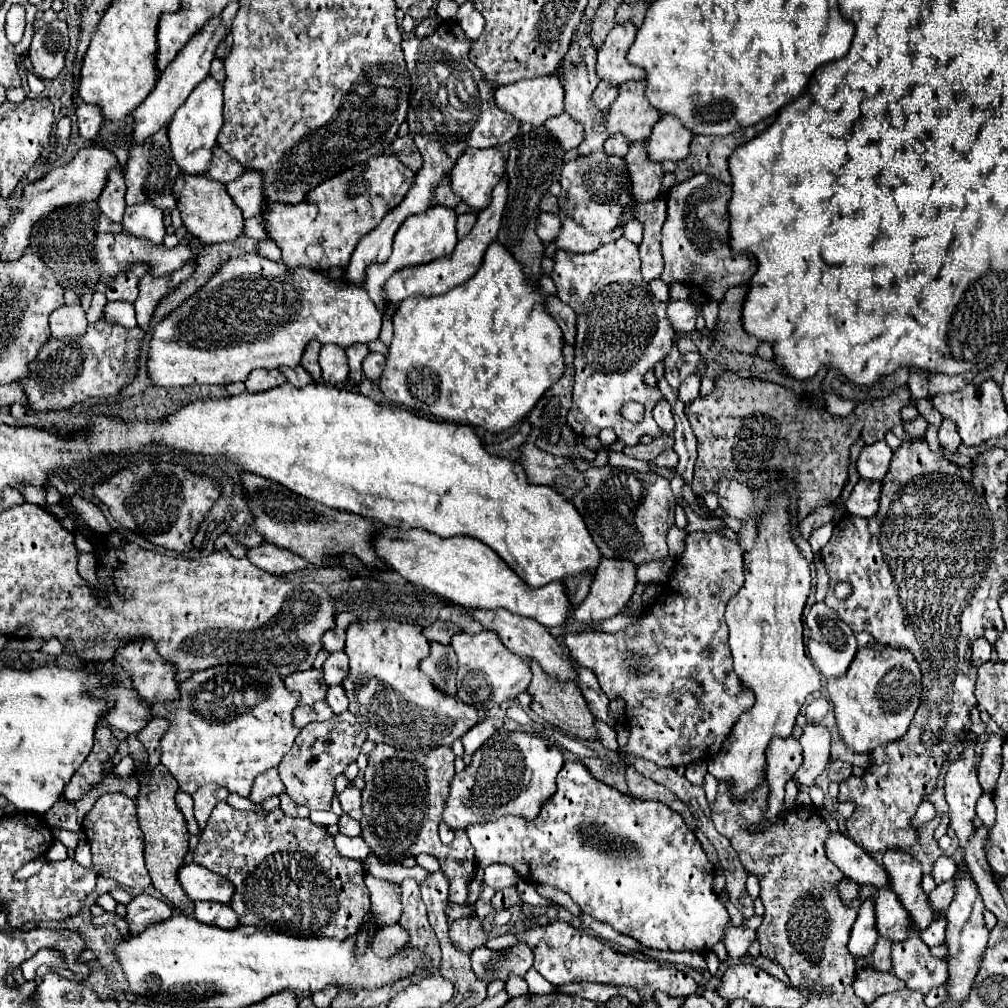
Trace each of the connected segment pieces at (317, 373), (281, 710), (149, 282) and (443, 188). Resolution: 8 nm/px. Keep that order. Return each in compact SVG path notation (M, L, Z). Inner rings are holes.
M310 341L310 345L306 347L304 355L302 355L302 367L310 373L310 377L314 381L320 381L322 379L322 371L320 371L320 365L318 365L318 353L320 353L320 343L318 341Z
M218 665L218 667L210 667L210 669L206 669L206 671L196 671L196 673L192 673L192 677L190 679L186 679L184 683L180 683L180 699L178 701L172 701L172 703L154 703L152 707L150 707L150 715L152 717L162 717L162 719L166 719L168 721L168 729L166 729L166 733L162 735L162 765L172 773L172 777L178 781L178 785L180 785L180 791L184 791L184 793L194 793L198 787L202 787L202 785L206 785L206 783L218 783L218 785L222 785L222 787L228 787L232 793L240 793L242 797L248 797L250 795L250 789L252 789L252 785L254 785L254 779L260 775L260 773L264 773L266 769L270 769L270 767L276 767L280 761L282 761L282 757L290 751L290 747L294 745L294 739L296 739L296 735L298 735L298 729L292 725L292 711L294 711L294 707L298 705L298 693L294 693L294 691L288 691L286 687L284 687L284 681L282 681L282 677L280 675L274 675L274 673L266 673L266 671L260 671L260 669L254 669L254 667L242 667L242 665ZM234 693L242 693L244 695L244 701L242 701L242 705L240 707L236 707L236 703L234 703Z
M192 257L186 265L182 265L182 269L166 275L166 277L154 277L152 273L146 273L140 279L140 295L134 303L136 307L136 319L138 319L138 327L142 327L144 331L148 329L148 321L154 313L154 307L158 305L158 301L176 285L180 285L182 281L186 281L192 271L196 267L196 257Z
M446 177L442 181L442 185L436 189L436 203L440 205L448 205L448 207L456 207L458 205L458 197L450 191L450 179Z

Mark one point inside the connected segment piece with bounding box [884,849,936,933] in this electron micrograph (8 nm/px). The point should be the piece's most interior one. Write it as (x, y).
(904, 873)

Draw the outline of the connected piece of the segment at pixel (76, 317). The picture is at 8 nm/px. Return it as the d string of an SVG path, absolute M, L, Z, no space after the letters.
M80 301L76 305L62 305L50 315L50 337L52 339L74 339L86 333L86 317Z

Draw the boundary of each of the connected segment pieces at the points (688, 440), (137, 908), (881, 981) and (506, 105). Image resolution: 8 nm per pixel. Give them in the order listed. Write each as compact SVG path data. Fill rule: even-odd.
M666 379L658 381L658 389L662 391L662 395L670 401L672 405L672 413L676 419L676 429L674 429L674 451L678 453L680 461L676 465L676 471L682 475L682 479L686 479L688 483L692 481L692 469L694 469L694 461L696 461L696 439L692 435L690 423L684 415L684 405L678 399L678 393L666 383Z
M146 893L134 897L126 907L128 907L126 921L130 925L130 933L140 933L150 923L168 919L172 915L172 907L168 903L164 903L162 899L150 897Z
M860 969L854 979L854 993L870 1005L870 1001L876 1001L882 997L882 993L894 993L898 989L904 989L902 981L894 973L882 973L872 969Z
M556 75L502 85L494 91L494 99L516 121L530 125L542 125L564 111L564 89Z

